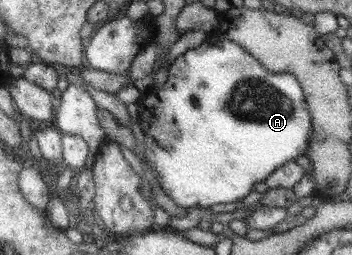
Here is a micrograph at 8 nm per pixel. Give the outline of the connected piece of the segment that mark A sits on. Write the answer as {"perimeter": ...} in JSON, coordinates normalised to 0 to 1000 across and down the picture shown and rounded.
{"perimeter":[[[619,153],[619,161],[580,161],[574,173],[560,176],[551,192],[534,192],[528,208],[506,216],[494,239],[477,263],[477,302],[463,325],[455,349],[432,349],[429,361],[455,396],[438,404],[432,435],[420,431],[420,420],[432,420],[432,404],[409,404],[395,388],[386,408],[395,412],[392,427],[392,490],[398,514],[406,525],[406,565],[412,576],[409,616],[426,624],[443,655],[446,682],[455,690],[455,729],[500,804],[534,816],[591,816],[597,804],[614,804],[614,796],[665,796],[679,788],[685,773],[693,773],[710,745],[716,725],[739,710],[750,710],[750,698],[773,678],[781,663],[790,663],[798,647],[807,647],[815,631],[832,627],[849,608],[869,600],[875,573],[875,537],[886,514],[881,490],[881,455],[866,400],[866,369],[841,318],[727,318],[727,271],[744,278],[744,263],[727,263],[727,231],[716,216],[705,216],[682,176],[659,169],[648,153]]]}

